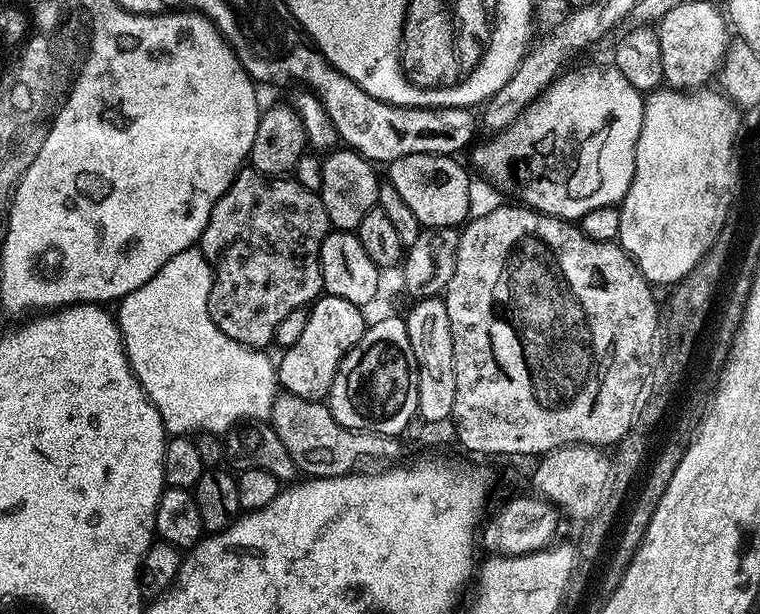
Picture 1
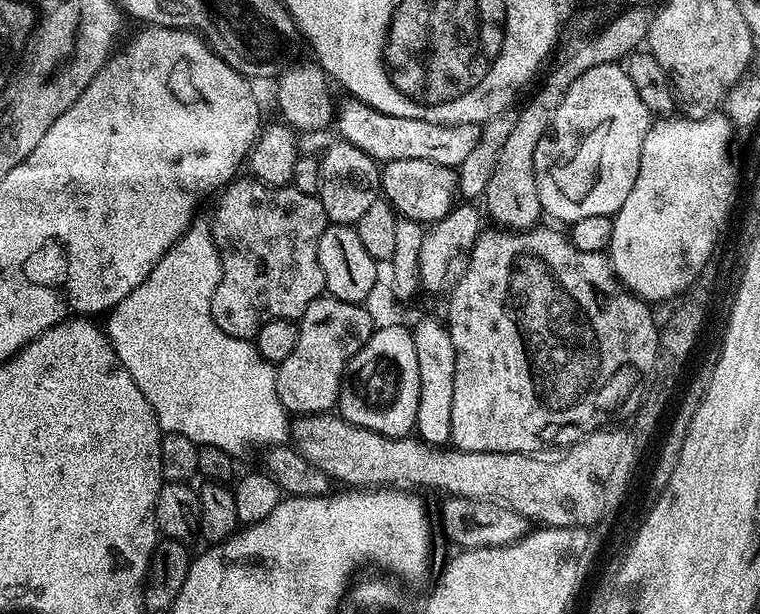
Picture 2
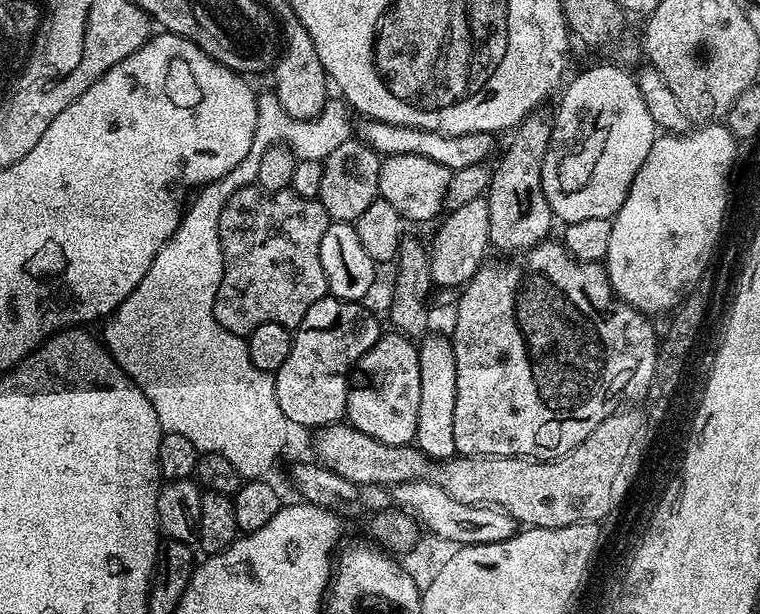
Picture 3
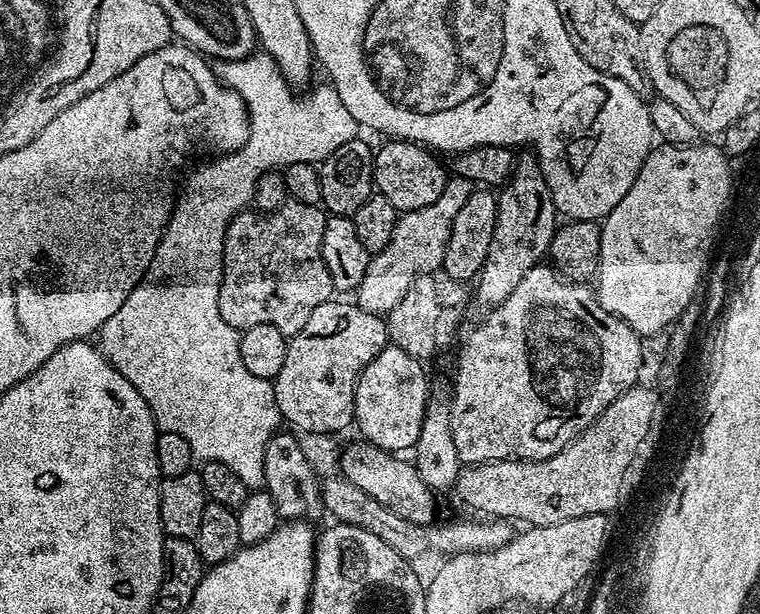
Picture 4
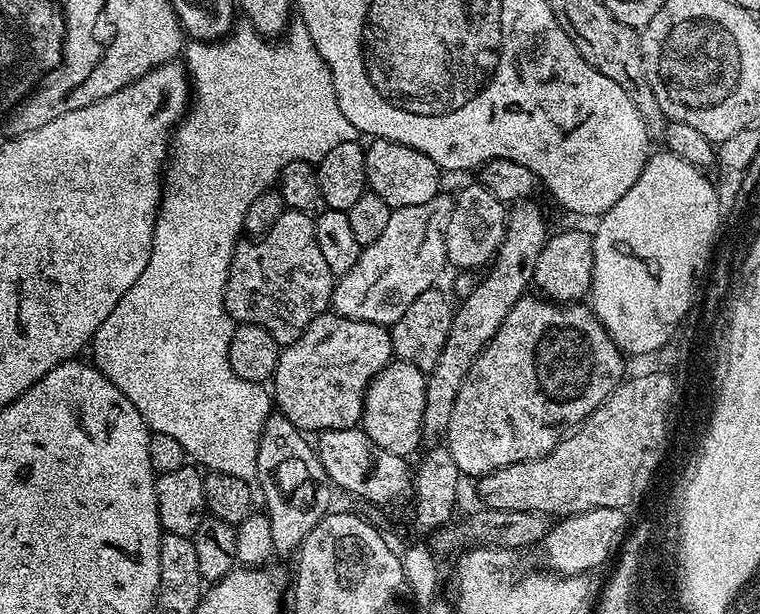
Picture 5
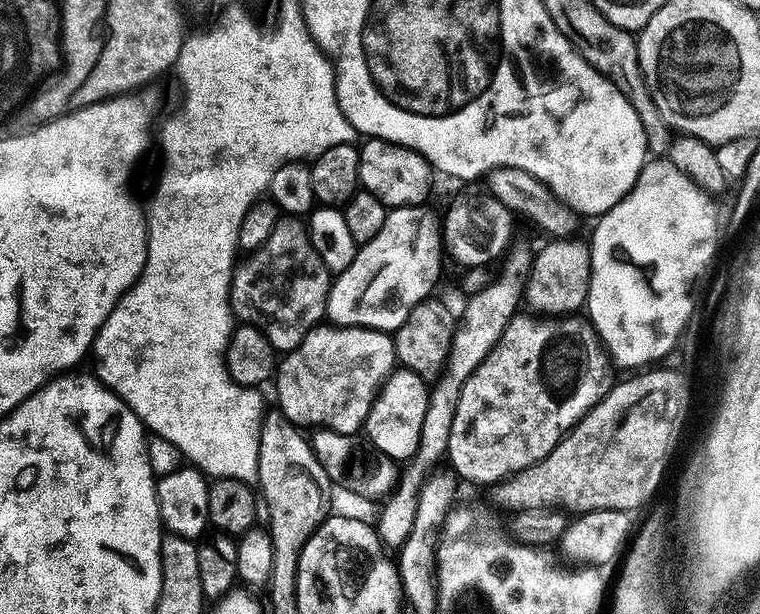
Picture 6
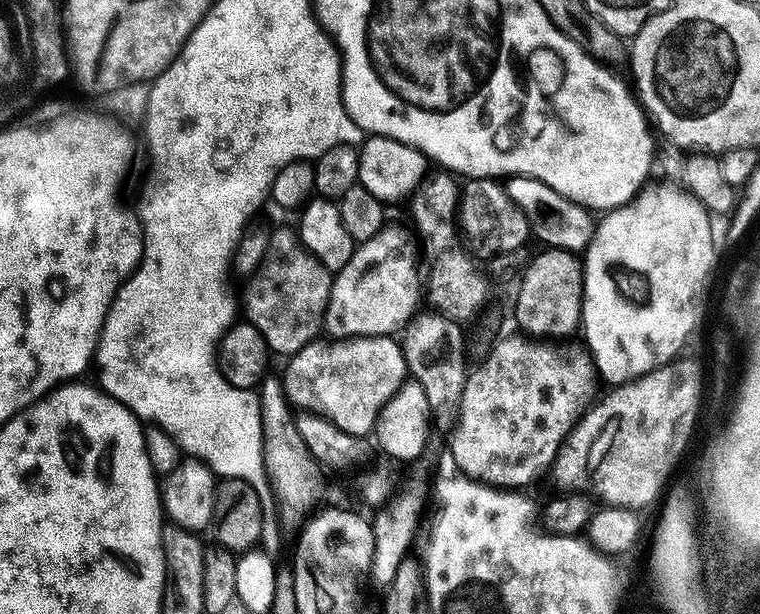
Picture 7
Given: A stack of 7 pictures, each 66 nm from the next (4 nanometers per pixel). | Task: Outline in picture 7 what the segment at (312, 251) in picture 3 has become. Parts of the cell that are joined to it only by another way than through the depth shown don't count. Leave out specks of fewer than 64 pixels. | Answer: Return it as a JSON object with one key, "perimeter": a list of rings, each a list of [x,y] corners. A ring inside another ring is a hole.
{"perimeter":[[[295,231],[292,232],[276,232],[271,233],[270,239],[268,241],[268,248],[265,251],[265,256],[261,260],[261,264],[258,266],[255,273],[252,276],[249,276],[244,285],[244,308],[242,304],[242,312],[245,312],[247,323],[254,325],[258,331],[262,334],[262,338],[267,342],[269,349],[273,353],[281,352],[284,358],[293,356],[298,350],[302,350],[307,344],[313,343],[317,339],[316,335],[321,335],[323,326],[324,326],[324,315],[326,314],[326,306],[328,305],[328,299],[330,298],[330,290],[332,289],[332,277],[333,273],[328,271],[326,266],[322,266],[322,262],[318,262],[316,258],[311,256],[300,243],[300,237]]]}

